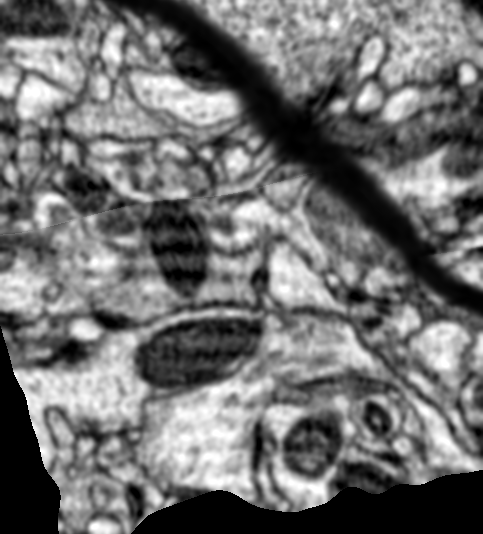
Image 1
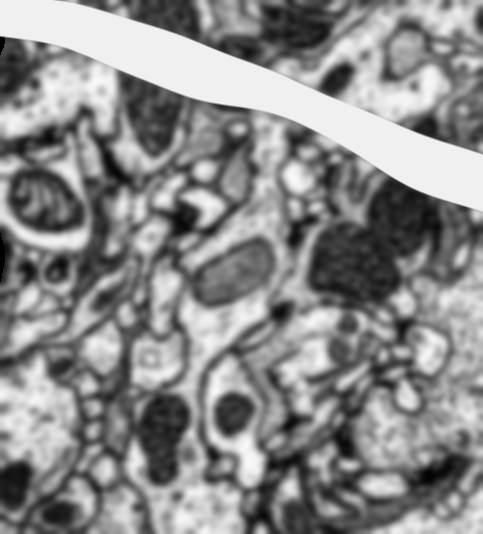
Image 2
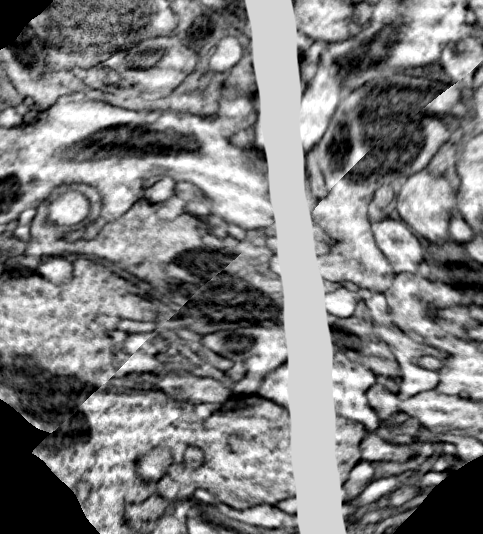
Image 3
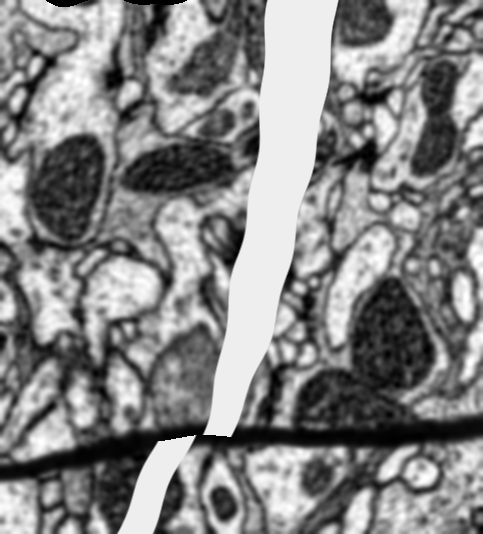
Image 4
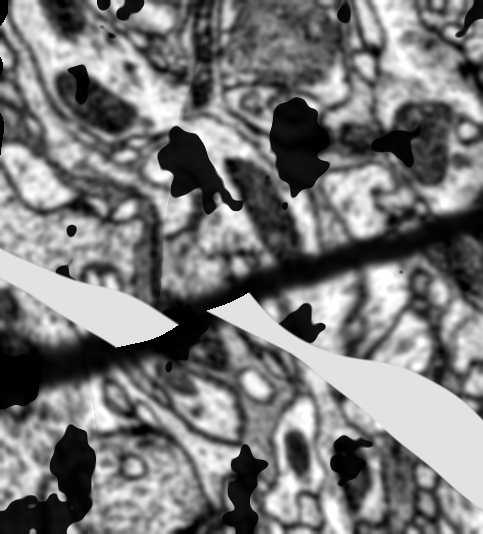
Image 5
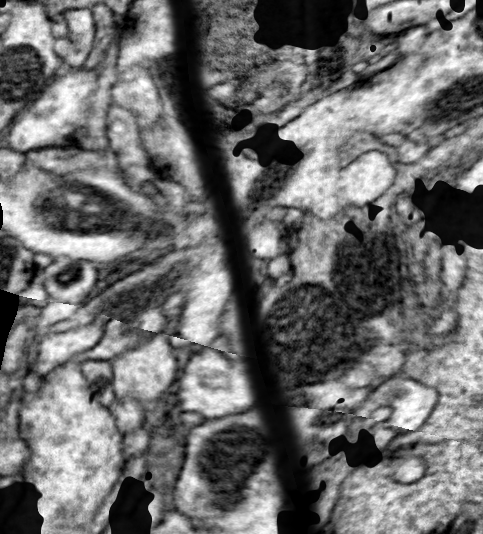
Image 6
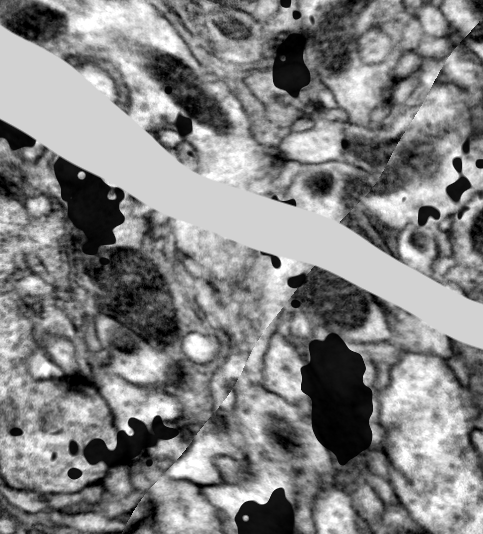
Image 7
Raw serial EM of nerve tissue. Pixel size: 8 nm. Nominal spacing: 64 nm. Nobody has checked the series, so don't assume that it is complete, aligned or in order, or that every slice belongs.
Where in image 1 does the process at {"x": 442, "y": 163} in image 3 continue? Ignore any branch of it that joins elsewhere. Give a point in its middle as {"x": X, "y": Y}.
{"x": 478, "y": 398}

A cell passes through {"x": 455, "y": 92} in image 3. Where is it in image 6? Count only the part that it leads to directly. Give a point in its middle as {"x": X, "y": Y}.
{"x": 71, "y": 290}

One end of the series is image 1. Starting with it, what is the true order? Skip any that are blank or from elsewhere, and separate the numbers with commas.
1, 4, 2, 6, 5, 7, 3

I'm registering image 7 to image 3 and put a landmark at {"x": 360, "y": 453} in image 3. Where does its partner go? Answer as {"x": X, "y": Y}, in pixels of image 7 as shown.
{"x": 105, "y": 474}

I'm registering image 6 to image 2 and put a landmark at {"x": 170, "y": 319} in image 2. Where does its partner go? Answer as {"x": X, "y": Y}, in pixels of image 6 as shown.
{"x": 210, "y": 326}

